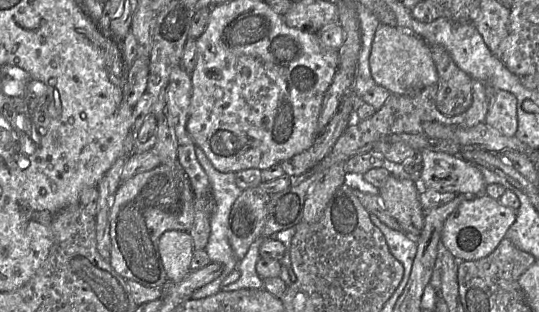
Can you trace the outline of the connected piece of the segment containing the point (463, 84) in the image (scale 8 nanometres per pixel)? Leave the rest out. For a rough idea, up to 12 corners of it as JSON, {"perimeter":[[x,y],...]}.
{"perimeter":[[439,45],[436,107],[446,116],[472,103],[473,78]]}

